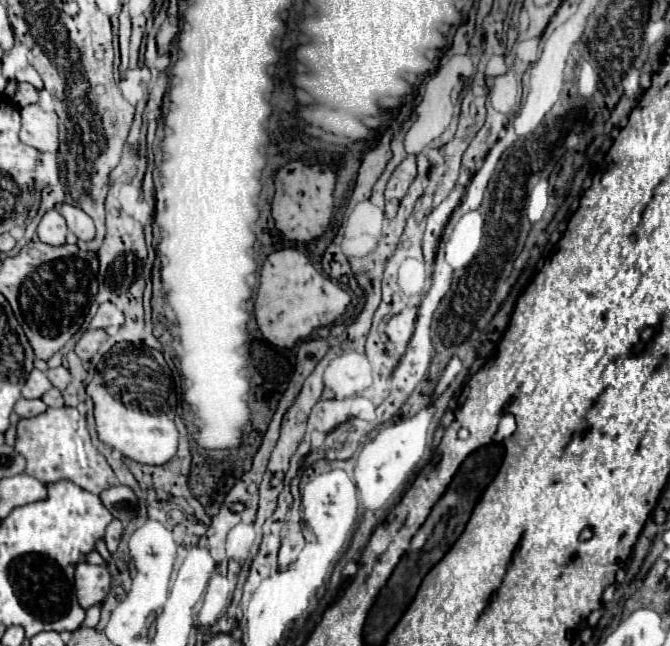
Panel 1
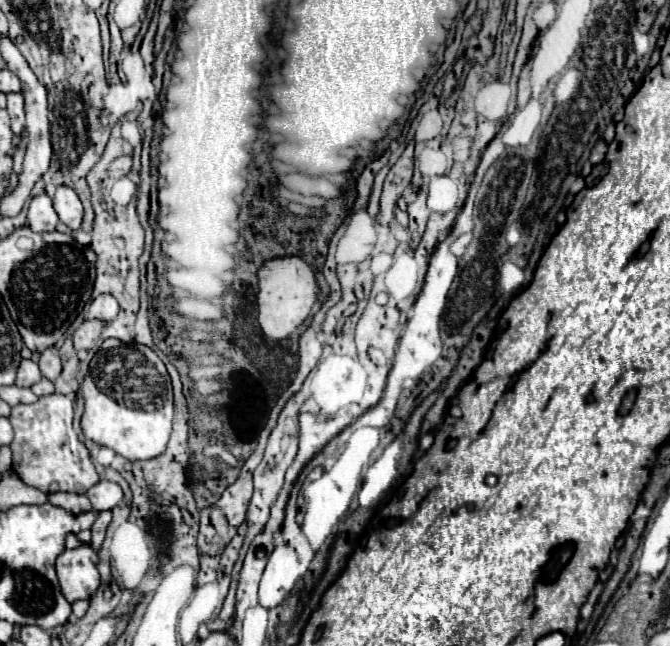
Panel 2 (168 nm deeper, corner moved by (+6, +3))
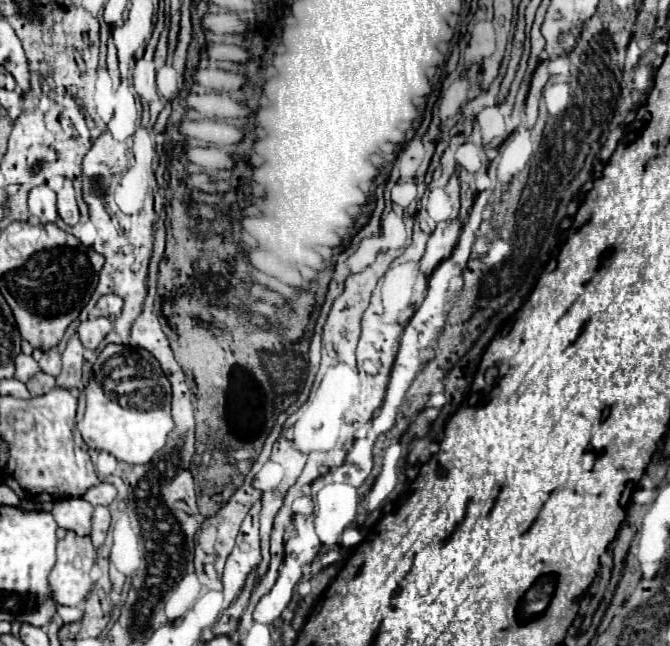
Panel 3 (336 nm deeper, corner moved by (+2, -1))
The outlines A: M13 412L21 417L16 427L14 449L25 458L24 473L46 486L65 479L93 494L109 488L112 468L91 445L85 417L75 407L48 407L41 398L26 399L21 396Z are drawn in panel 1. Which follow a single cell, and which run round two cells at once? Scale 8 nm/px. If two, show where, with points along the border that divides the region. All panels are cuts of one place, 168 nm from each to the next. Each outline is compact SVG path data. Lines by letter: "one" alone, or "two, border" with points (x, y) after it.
A: two, border (48, 408), (34, 416), (21, 418)

